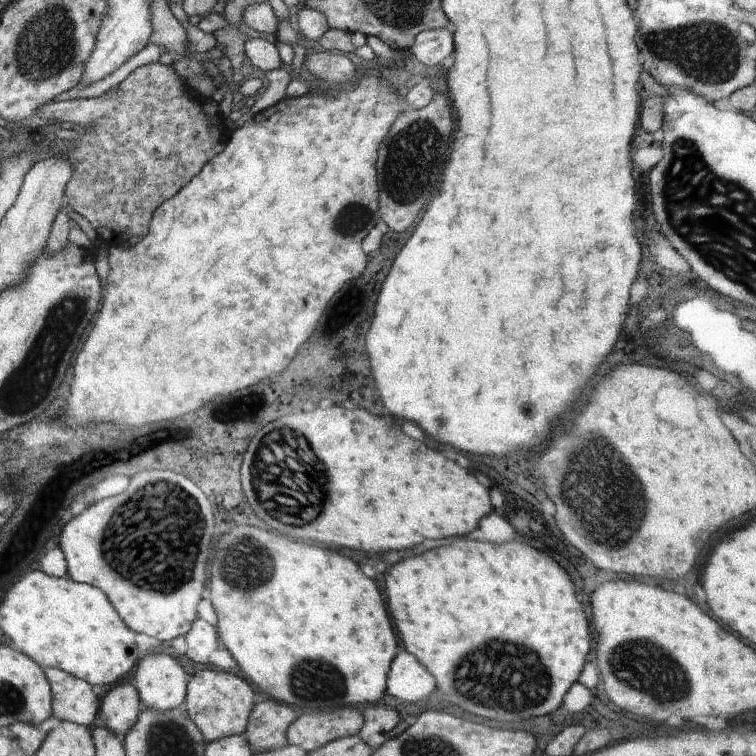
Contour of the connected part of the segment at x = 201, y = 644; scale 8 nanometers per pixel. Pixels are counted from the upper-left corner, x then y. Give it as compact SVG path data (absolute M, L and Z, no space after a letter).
M195 619L192 622L185 641L187 646L185 654L198 664L208 664L210 654L218 648L220 643L217 627L203 619Z

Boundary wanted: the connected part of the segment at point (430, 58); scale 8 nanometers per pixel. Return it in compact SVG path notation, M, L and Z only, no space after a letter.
M451 24L444 29L420 32L411 46L412 54L427 67L441 64L454 51L454 29Z

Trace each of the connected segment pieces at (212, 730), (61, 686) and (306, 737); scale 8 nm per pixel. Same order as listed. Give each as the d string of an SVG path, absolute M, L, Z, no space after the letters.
M202 668L187 684L186 698L182 707L202 732L206 743L209 743L228 736L242 735L246 731L254 705L254 690L243 676L239 677L228 671L219 672L216 669Z
M44 668L44 676L53 694L53 715L66 720L90 726L99 716L100 700L92 686L77 676L56 668Z
M356 706L305 710L305 713L287 728L286 736L290 745L300 746L307 753L336 739L357 735L362 726L363 712Z

